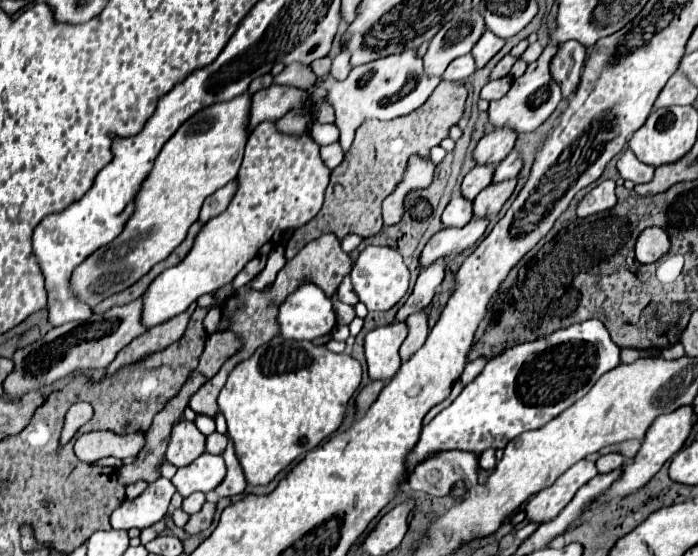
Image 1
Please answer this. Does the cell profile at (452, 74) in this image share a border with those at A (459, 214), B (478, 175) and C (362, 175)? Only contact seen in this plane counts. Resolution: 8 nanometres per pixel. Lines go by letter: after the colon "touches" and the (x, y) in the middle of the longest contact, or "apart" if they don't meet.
A: apart
B: apart
C: touches (452, 80)

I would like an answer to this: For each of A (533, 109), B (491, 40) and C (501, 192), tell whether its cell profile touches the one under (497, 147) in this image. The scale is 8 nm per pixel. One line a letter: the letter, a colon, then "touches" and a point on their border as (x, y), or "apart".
A: touches (508, 127)
B: apart
C: apart

